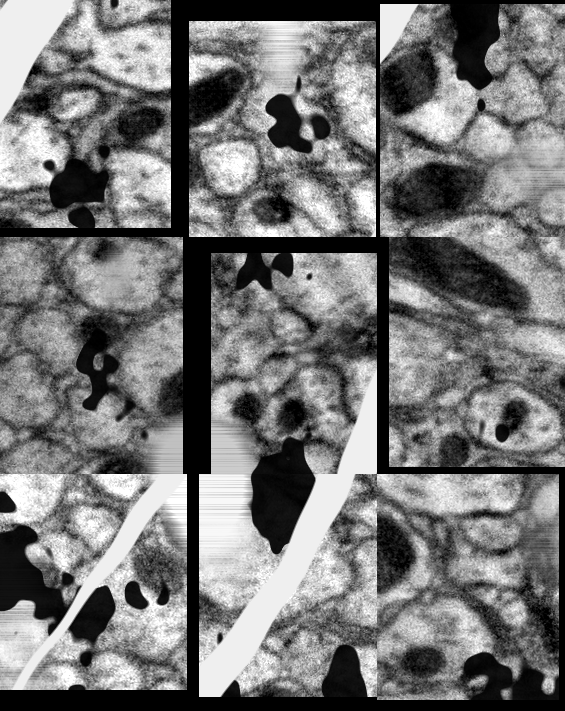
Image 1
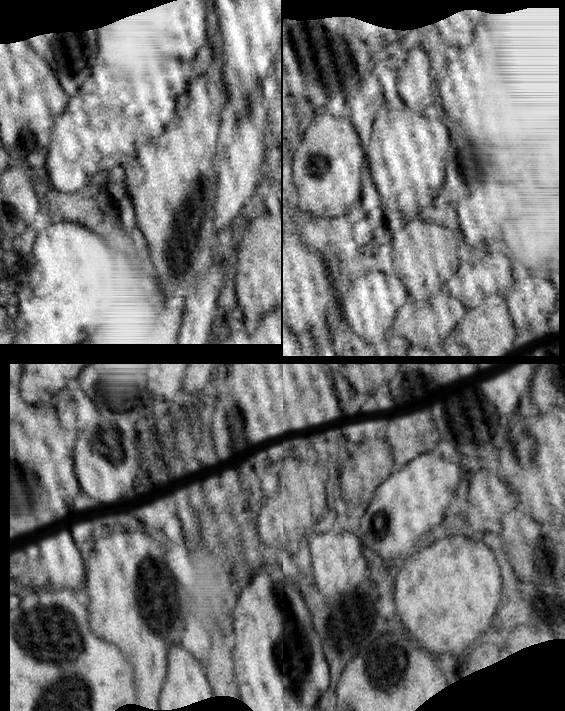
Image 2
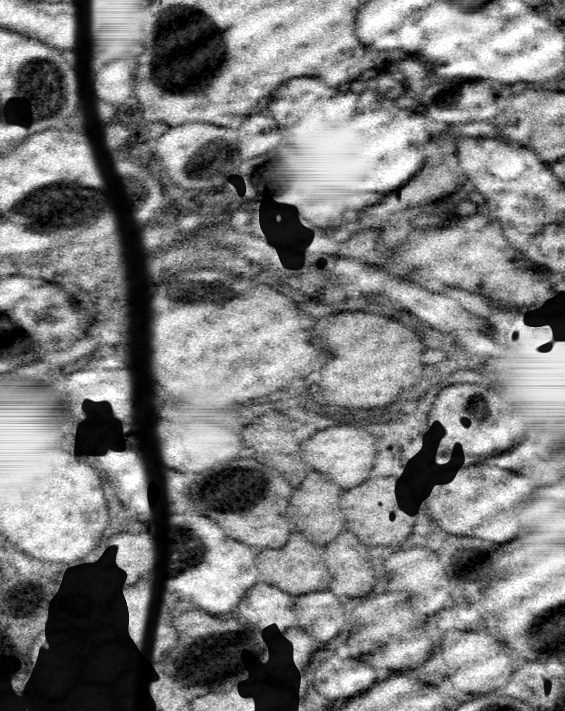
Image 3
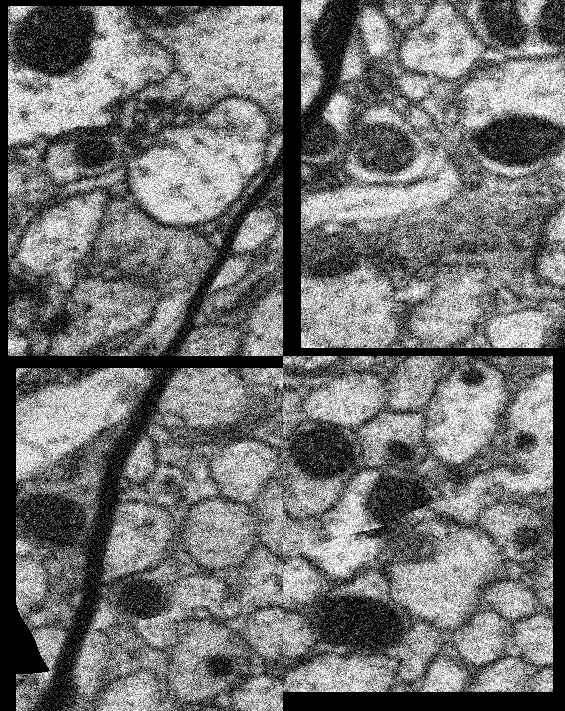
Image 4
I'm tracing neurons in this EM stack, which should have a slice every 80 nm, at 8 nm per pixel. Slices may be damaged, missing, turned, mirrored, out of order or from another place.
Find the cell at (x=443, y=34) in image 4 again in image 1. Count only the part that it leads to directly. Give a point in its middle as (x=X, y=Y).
(x=466, y=565)

